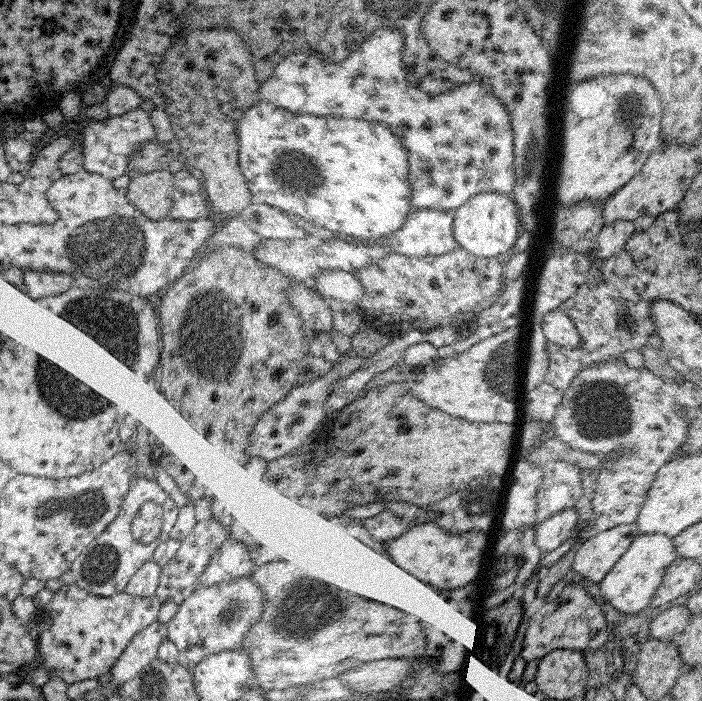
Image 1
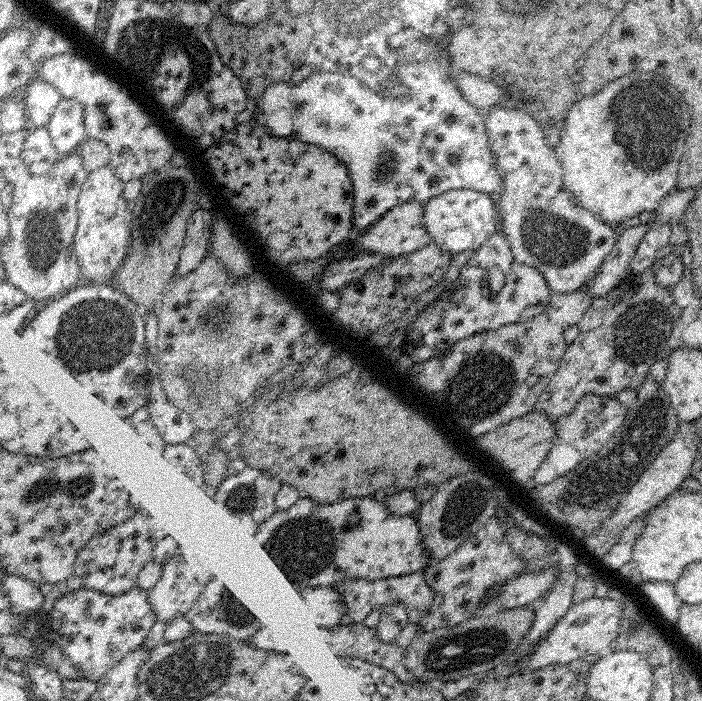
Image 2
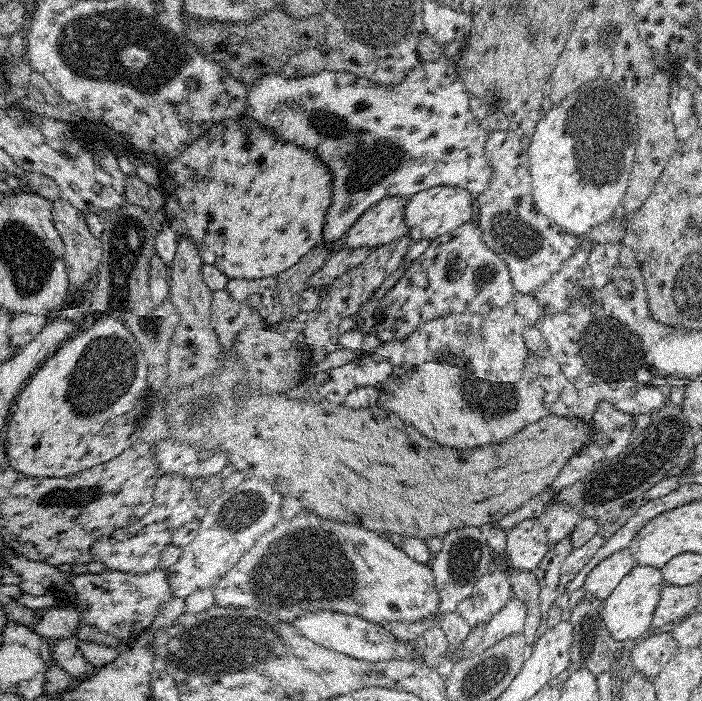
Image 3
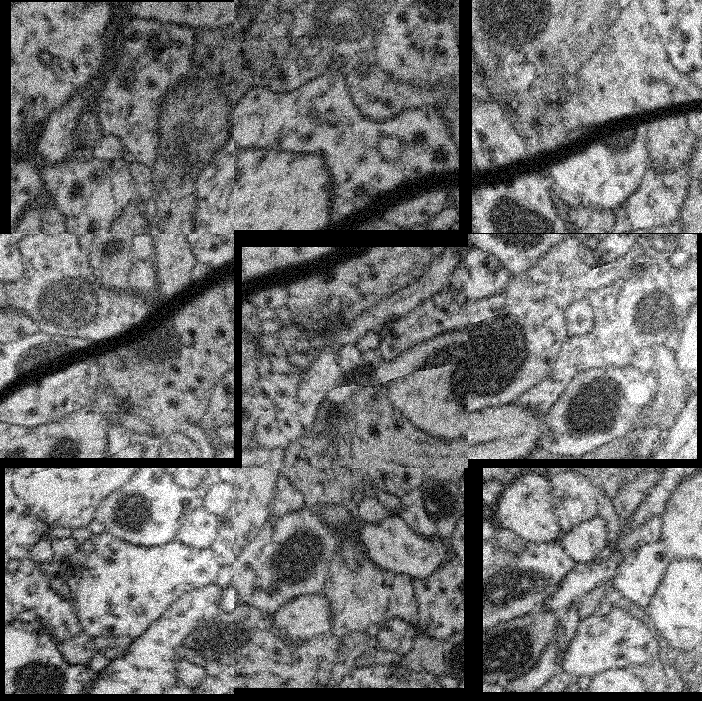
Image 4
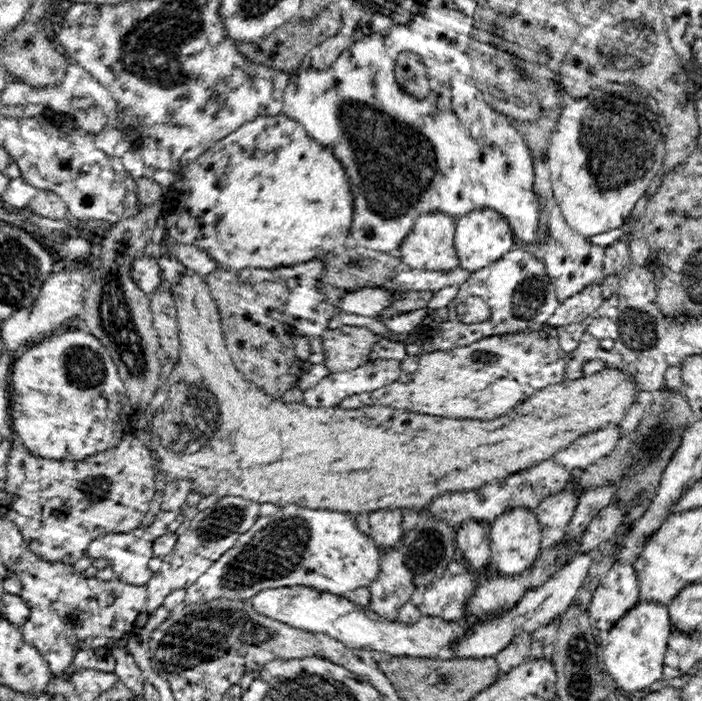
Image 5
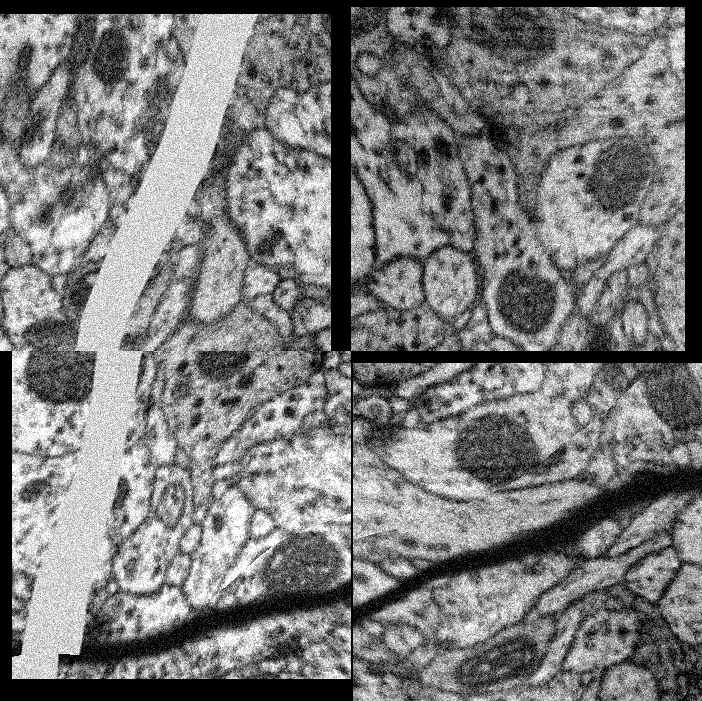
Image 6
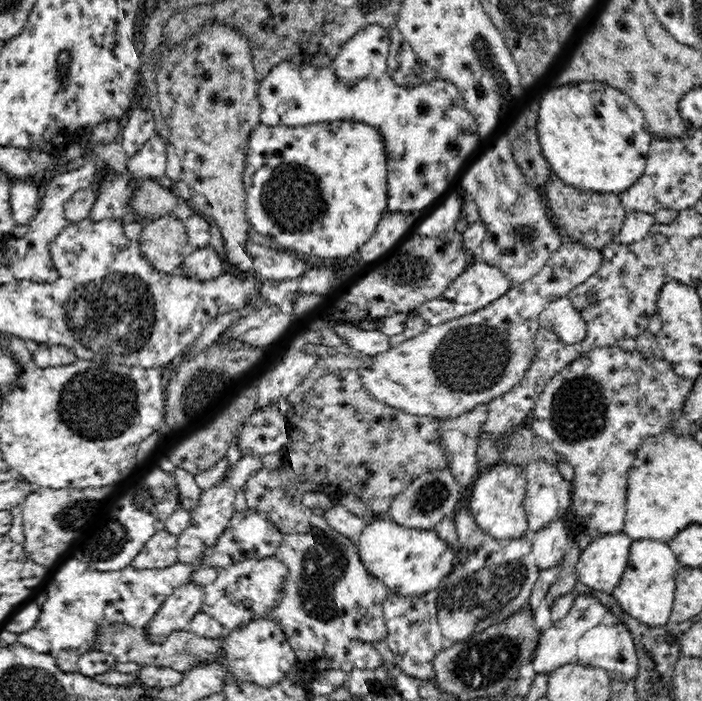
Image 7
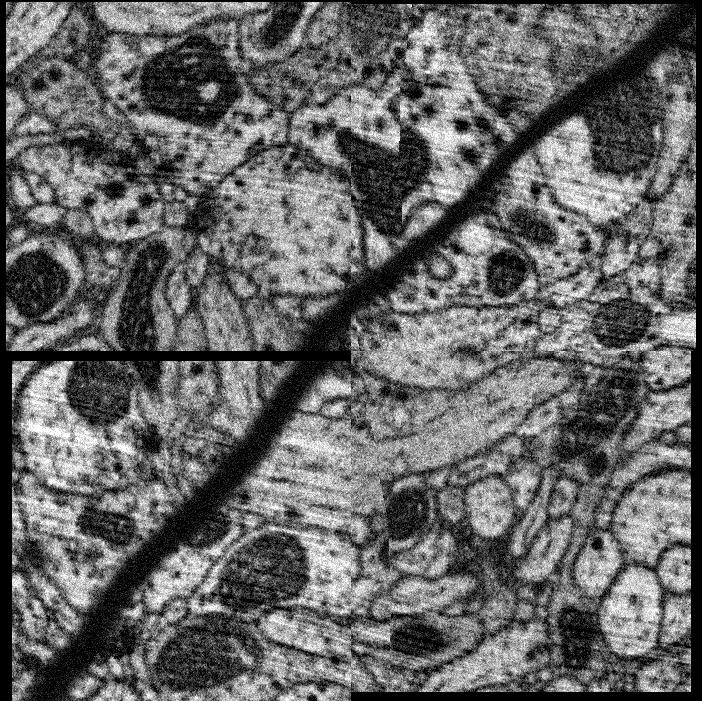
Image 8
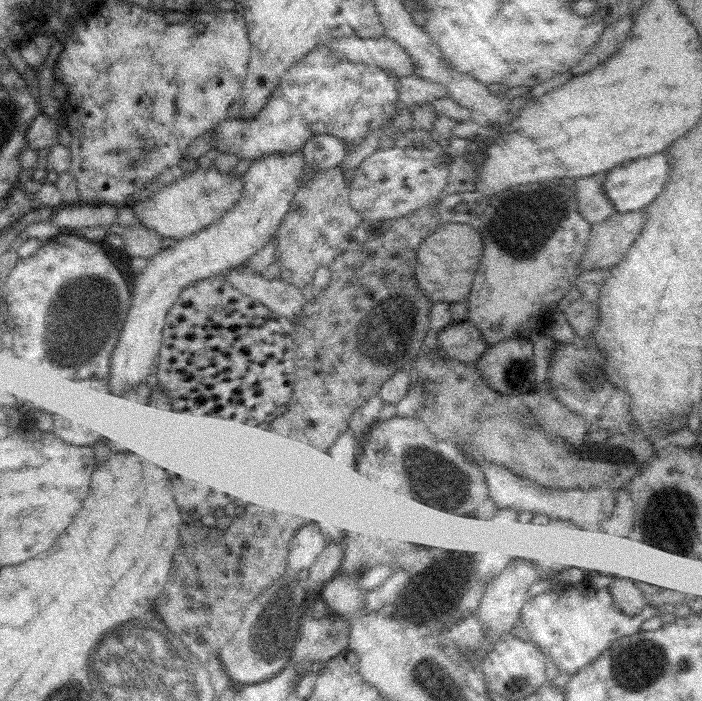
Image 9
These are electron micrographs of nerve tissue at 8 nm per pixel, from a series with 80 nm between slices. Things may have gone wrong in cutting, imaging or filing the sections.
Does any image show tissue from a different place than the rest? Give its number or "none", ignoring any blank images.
9

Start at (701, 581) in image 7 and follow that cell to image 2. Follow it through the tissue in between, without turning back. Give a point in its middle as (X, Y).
(697, 623)

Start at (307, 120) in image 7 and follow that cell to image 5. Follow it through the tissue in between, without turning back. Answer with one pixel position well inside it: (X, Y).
(460, 155)

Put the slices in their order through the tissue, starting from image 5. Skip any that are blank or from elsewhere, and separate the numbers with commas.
5, 8, 3, 2, 6, 4, 1, 7

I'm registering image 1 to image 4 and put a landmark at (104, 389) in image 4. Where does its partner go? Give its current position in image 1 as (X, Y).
(138, 438)

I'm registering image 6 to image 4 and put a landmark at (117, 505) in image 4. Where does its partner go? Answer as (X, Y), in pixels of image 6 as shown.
(124, 558)

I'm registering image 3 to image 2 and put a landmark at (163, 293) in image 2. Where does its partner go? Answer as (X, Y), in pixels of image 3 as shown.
(168, 332)

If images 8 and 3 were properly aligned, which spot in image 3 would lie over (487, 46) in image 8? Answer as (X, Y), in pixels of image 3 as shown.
(484, 63)

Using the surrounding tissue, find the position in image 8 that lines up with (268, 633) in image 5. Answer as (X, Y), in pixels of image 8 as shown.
(279, 658)

